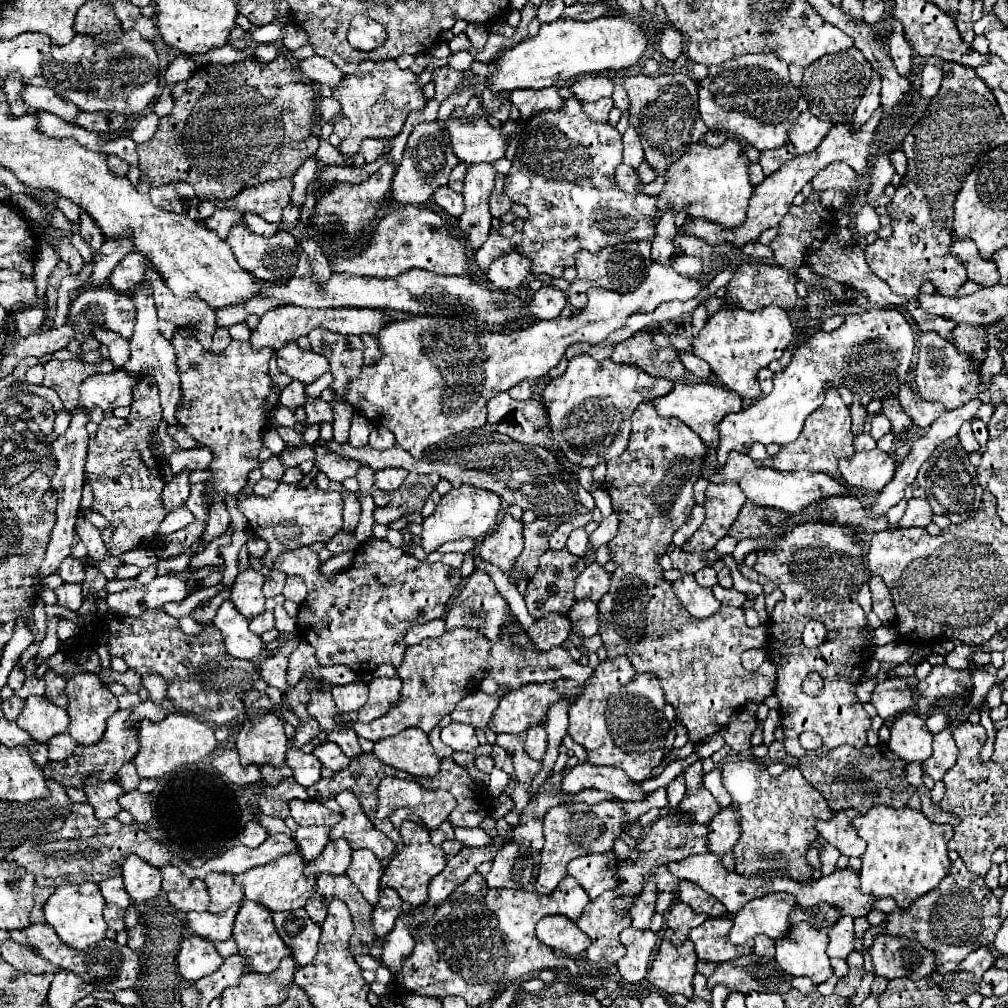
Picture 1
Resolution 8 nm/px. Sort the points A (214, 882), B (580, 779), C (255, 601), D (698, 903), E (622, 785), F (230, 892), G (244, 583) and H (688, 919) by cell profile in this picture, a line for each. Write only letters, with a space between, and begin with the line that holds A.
A F
B E
C G
D
H

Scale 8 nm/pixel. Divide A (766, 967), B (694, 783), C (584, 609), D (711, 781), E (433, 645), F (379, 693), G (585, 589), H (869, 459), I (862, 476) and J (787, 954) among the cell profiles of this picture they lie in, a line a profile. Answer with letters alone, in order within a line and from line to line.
A
B
C
D
E
F
G
H I
J

